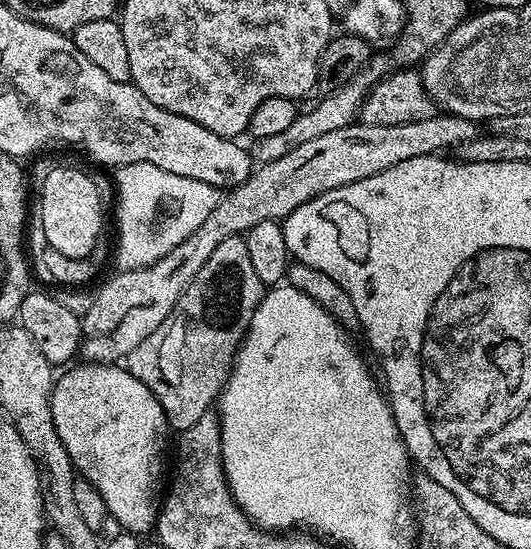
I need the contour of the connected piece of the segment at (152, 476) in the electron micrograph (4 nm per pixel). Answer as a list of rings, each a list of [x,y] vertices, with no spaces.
[[[76,363],[74,366],[68,367],[66,371],[64,371],[68,372],[65,373],[60,380],[58,377],[51,385],[51,413],[53,414],[53,426],[57,430],[57,438],[61,438],[65,450],[73,462],[76,473],[78,473],[82,479],[89,481],[97,490],[97,494],[101,494],[101,498],[105,498],[107,514],[112,516],[114,520],[122,526],[124,533],[150,533],[152,529],[154,529],[155,521],[159,518],[161,493],[165,488],[165,479],[163,480],[163,459],[167,456],[167,432],[169,433],[169,425],[165,414],[161,410],[161,402],[157,402],[157,398],[151,393],[149,386],[145,386],[145,382],[133,378],[133,374],[127,371],[126,367],[120,366],[118,363],[82,363],[83,364]]]

